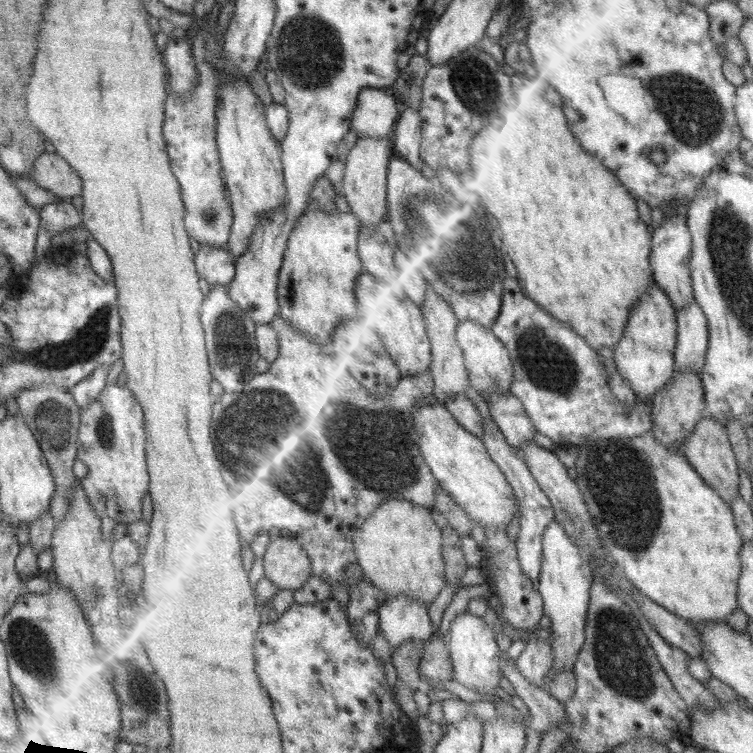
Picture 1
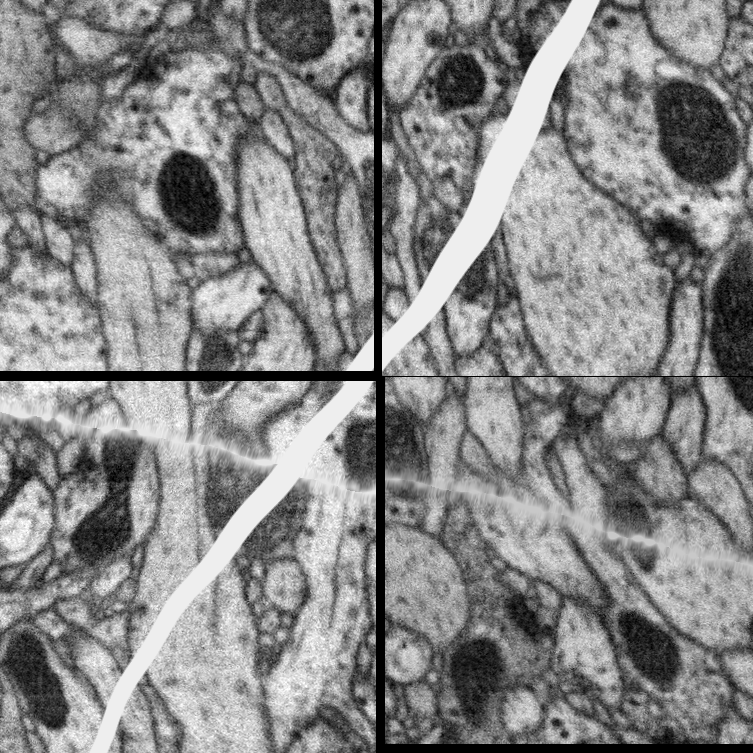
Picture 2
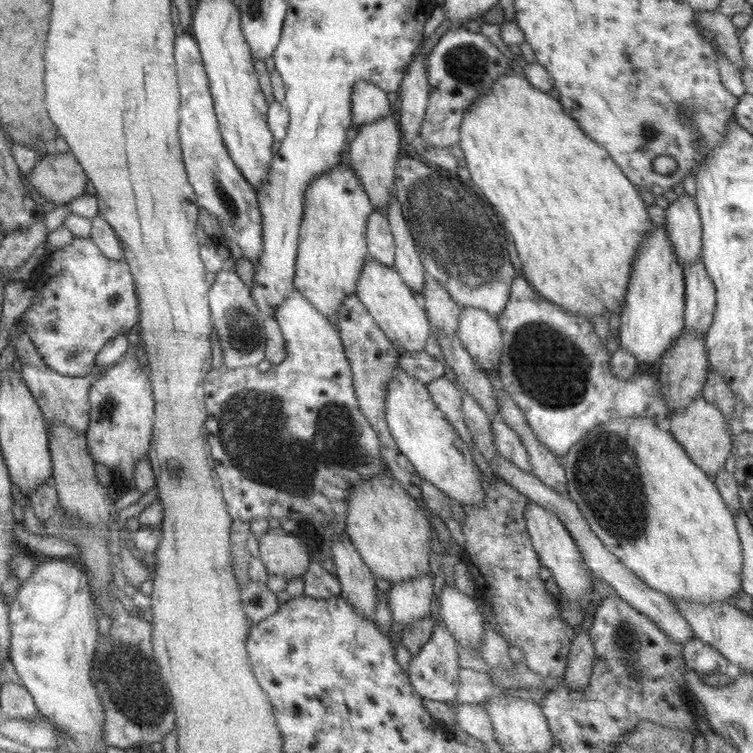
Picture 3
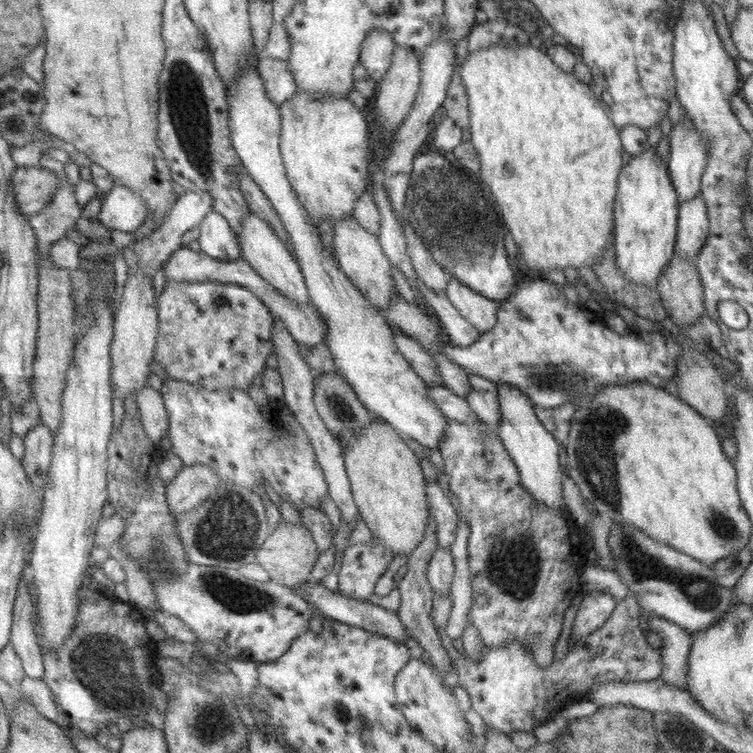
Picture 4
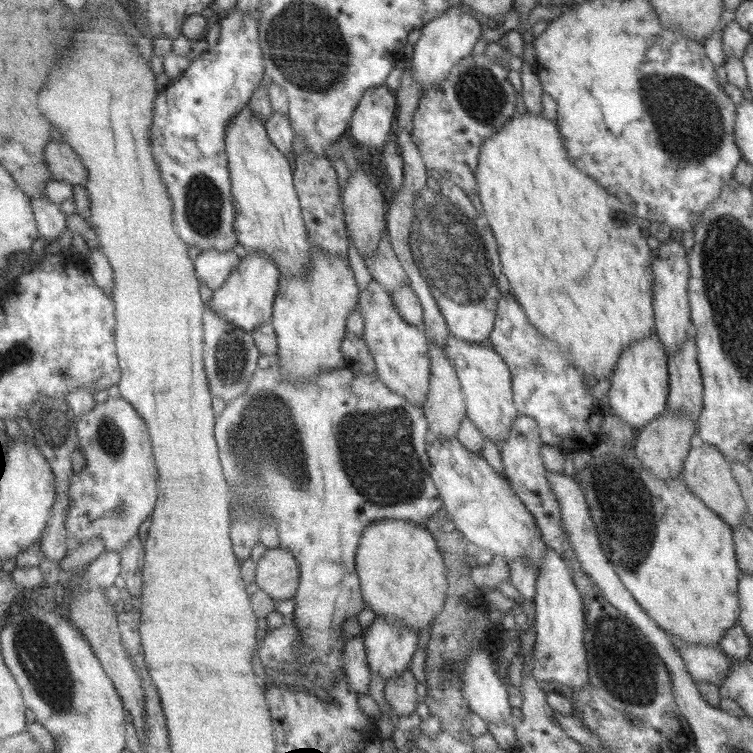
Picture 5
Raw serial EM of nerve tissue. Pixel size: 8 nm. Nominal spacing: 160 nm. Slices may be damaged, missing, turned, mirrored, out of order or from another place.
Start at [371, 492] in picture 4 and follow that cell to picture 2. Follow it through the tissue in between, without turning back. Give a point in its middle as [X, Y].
[420, 586]

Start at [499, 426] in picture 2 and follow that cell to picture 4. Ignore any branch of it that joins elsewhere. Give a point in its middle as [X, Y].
[481, 313]

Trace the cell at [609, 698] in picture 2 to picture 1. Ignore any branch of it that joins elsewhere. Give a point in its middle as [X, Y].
[564, 581]

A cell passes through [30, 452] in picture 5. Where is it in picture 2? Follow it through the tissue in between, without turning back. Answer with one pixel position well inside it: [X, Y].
[24, 530]

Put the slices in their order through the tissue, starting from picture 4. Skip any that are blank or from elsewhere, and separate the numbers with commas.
4, 3, 1, 5, 2

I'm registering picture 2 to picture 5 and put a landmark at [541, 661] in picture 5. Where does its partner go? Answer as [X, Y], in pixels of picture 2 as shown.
[563, 650]

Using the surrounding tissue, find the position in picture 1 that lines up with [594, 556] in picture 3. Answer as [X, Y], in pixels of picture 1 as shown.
[594, 550]

